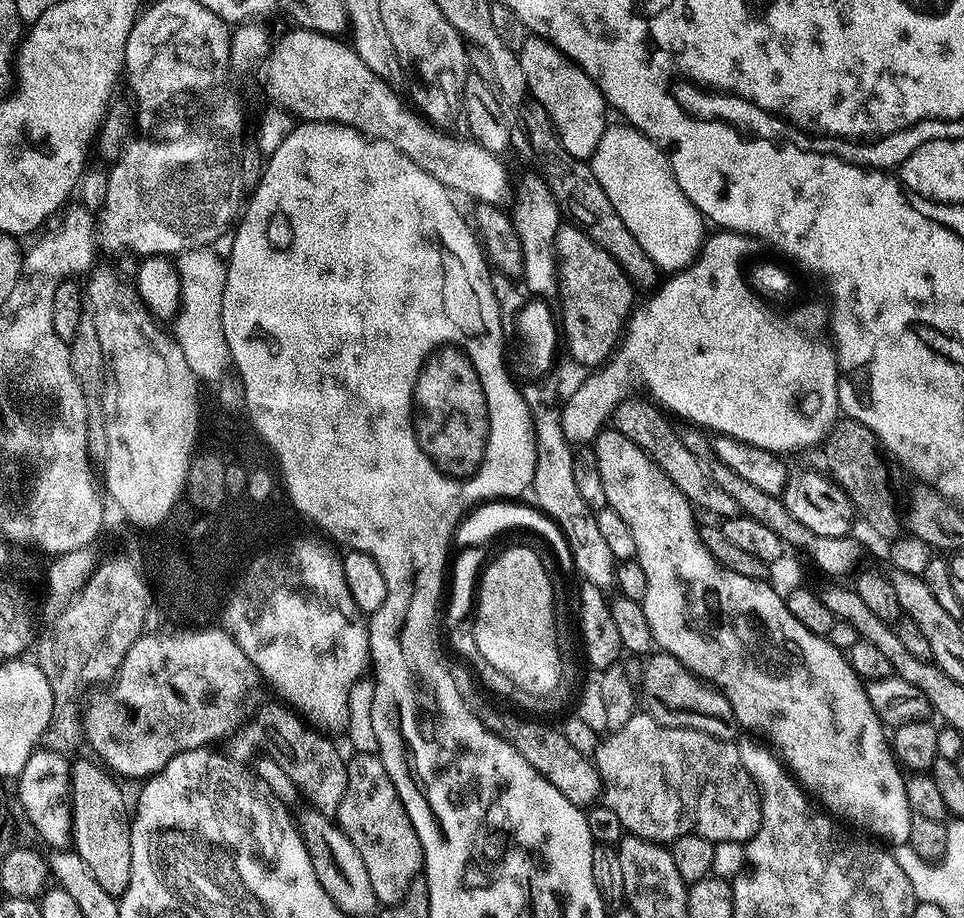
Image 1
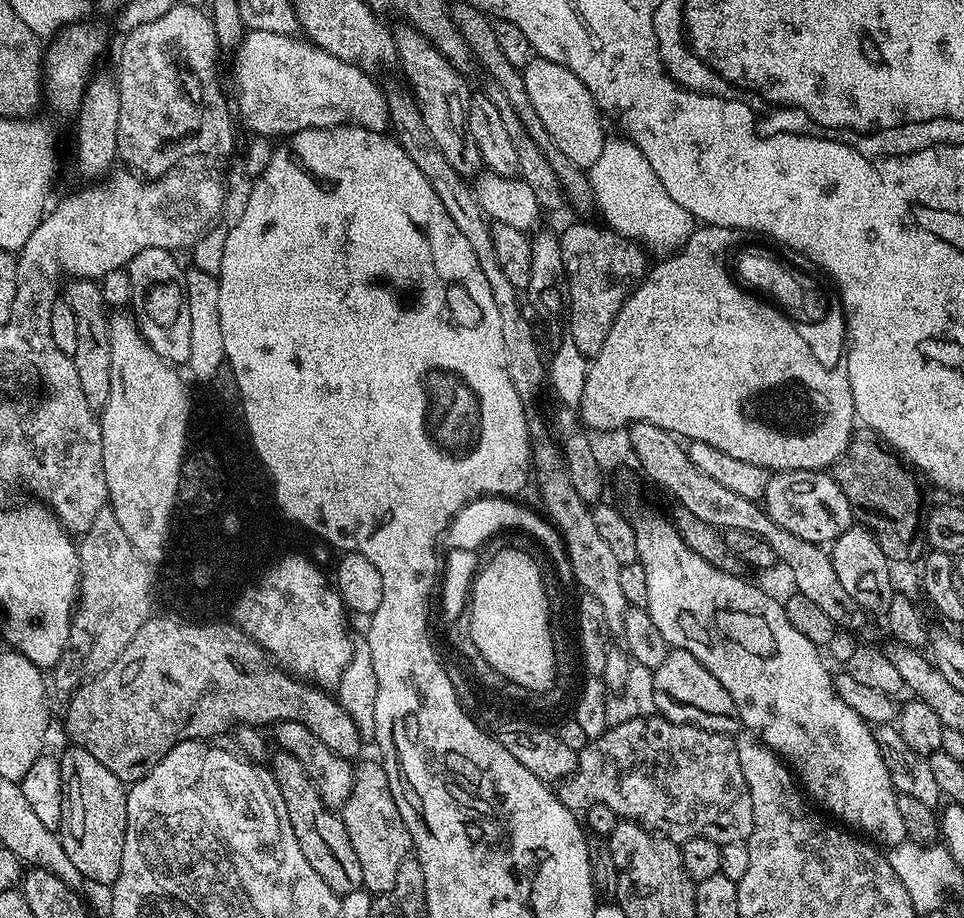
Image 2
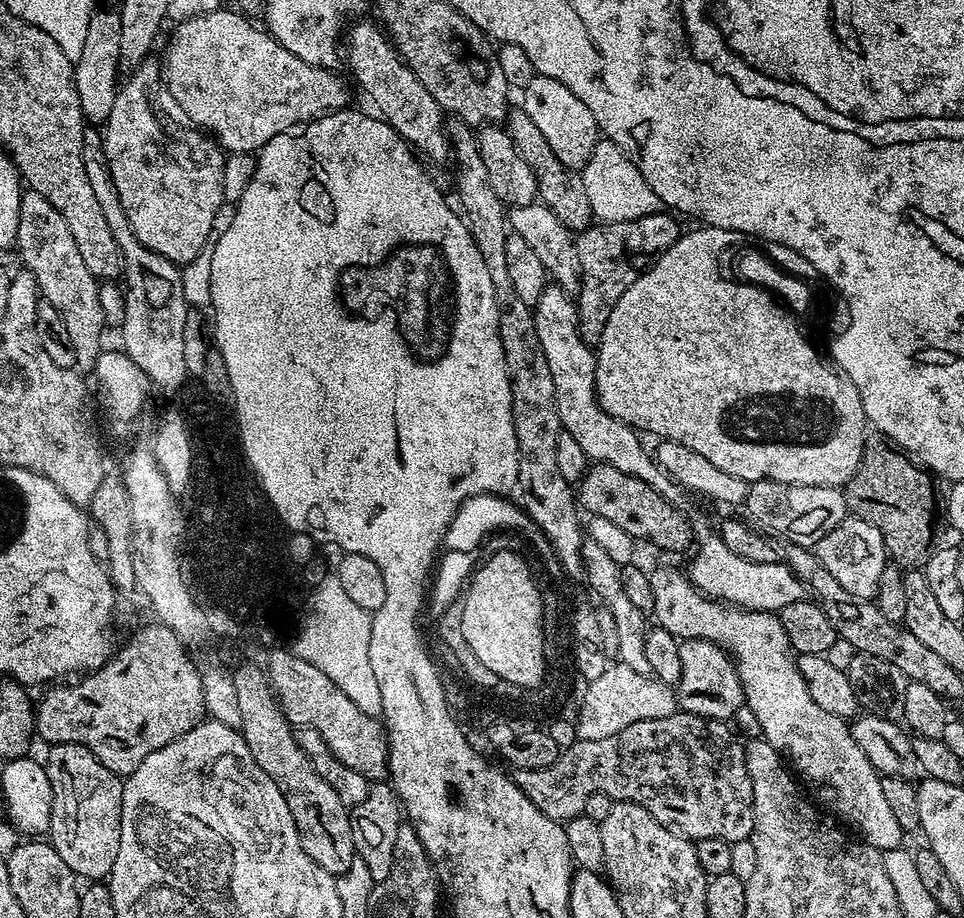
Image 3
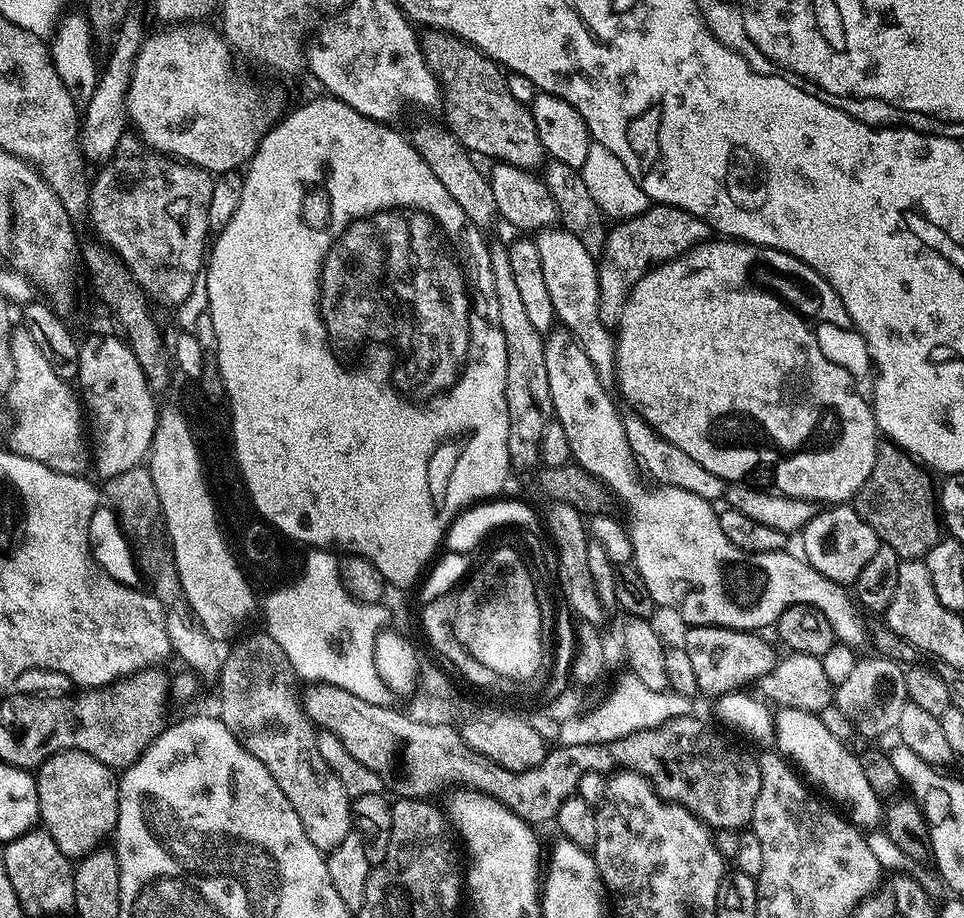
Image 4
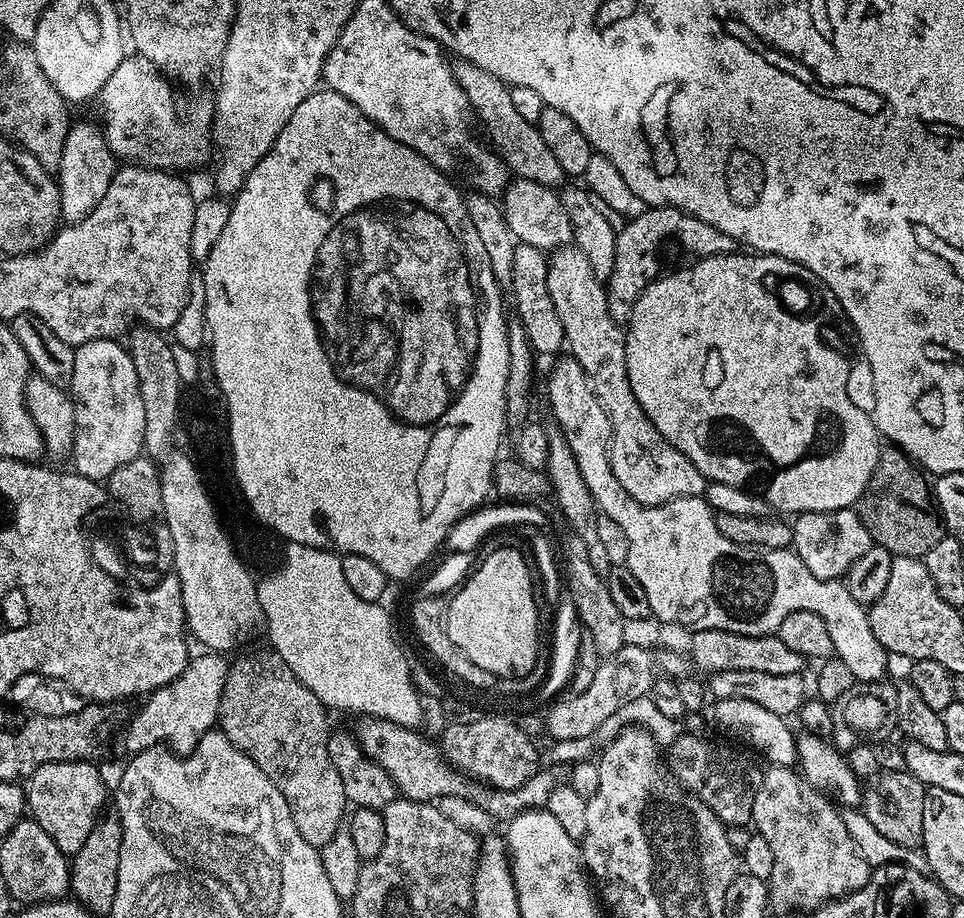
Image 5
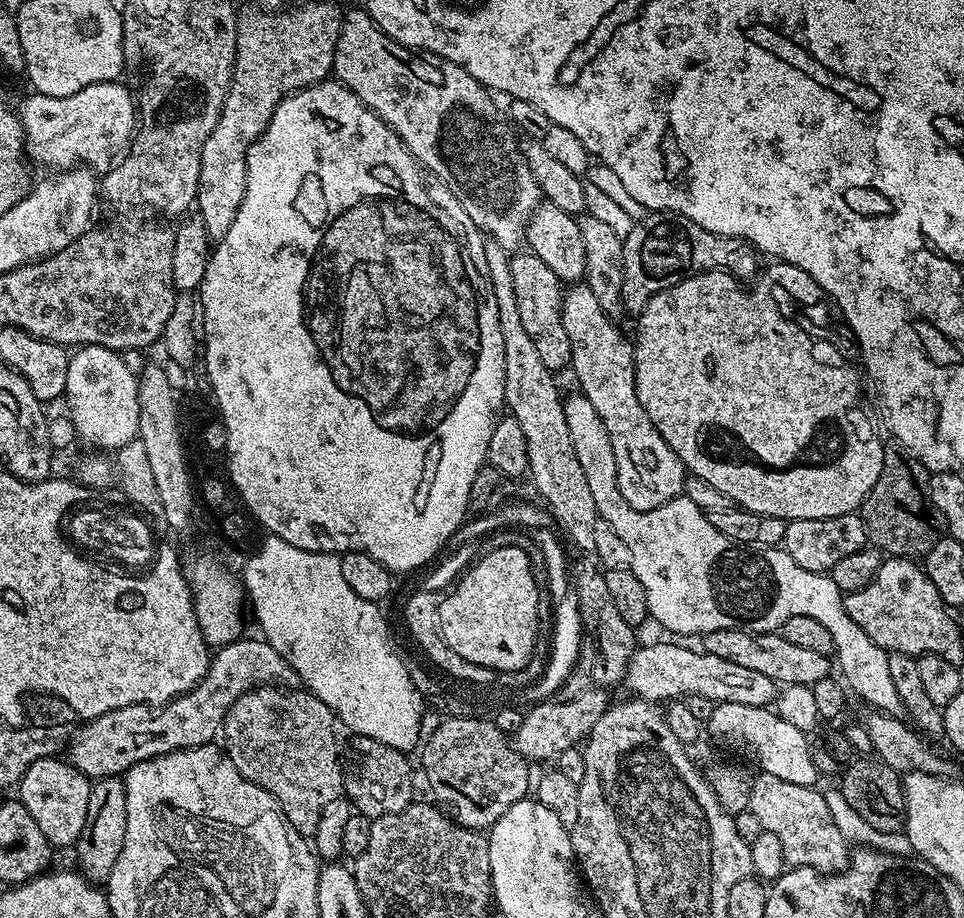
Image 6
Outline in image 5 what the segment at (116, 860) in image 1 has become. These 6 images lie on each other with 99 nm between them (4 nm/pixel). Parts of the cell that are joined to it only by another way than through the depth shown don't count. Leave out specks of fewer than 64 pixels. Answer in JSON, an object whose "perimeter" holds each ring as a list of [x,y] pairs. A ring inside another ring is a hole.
{"perimeter":[[[81,759],[52,760],[49,764],[38,766],[34,774],[26,780],[26,808],[31,819],[36,820],[38,826],[42,826],[46,834],[50,834],[50,838],[54,838],[54,846],[58,846],[58,850],[62,850],[69,858],[75,856],[78,850],[82,850],[90,830],[94,830],[97,820],[105,811],[104,780],[94,765],[95,763]]]}

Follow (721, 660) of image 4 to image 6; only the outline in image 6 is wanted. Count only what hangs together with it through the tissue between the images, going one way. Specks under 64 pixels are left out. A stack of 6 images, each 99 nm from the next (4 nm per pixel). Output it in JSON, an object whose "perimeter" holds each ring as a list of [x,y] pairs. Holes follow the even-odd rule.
{"perimeter":[[[723,628],[705,632],[702,643],[704,643],[703,651],[714,654],[714,658],[722,658],[725,662],[734,662],[738,666],[755,670],[758,674],[766,674],[766,678],[776,681],[780,686],[790,684],[813,686],[820,679],[828,678],[834,668],[833,661],[829,657],[818,654],[815,650],[794,646],[776,632],[745,632],[743,628]]]}

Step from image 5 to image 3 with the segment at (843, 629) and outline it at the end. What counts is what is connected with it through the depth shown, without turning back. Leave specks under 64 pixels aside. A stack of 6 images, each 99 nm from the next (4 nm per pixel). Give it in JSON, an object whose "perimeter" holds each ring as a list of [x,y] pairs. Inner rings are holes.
{"perimeter":[[[549,283],[542,290],[542,298],[532,308],[534,330],[538,330],[538,342],[542,342],[542,354],[550,365],[550,378],[554,378],[554,402],[558,406],[558,418],[563,431],[570,434],[586,450],[589,461],[609,464],[631,476],[642,478],[658,494],[676,502],[682,489],[675,480],[660,469],[653,453],[644,449],[636,429],[618,418],[610,418],[596,397],[596,352],[587,344],[580,333],[580,309],[565,288]],[[697,523],[694,528],[695,544],[691,553],[692,565],[686,568],[686,575],[692,584],[705,596],[736,608],[745,608],[747,612],[779,613],[782,606],[790,602],[803,600],[806,596],[804,583],[788,568],[787,563],[763,564],[746,562],[738,558],[726,547],[726,542],[708,524]]]}

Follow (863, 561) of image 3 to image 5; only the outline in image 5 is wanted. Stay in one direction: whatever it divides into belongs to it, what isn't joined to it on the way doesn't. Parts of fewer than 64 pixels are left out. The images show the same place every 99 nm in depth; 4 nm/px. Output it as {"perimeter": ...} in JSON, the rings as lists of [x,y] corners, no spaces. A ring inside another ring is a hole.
{"perimeter":[[[839,508],[837,512],[802,512],[791,521],[791,551],[804,563],[806,570],[819,580],[838,580],[847,576],[850,566],[872,548],[872,535],[862,526],[859,511]]]}

